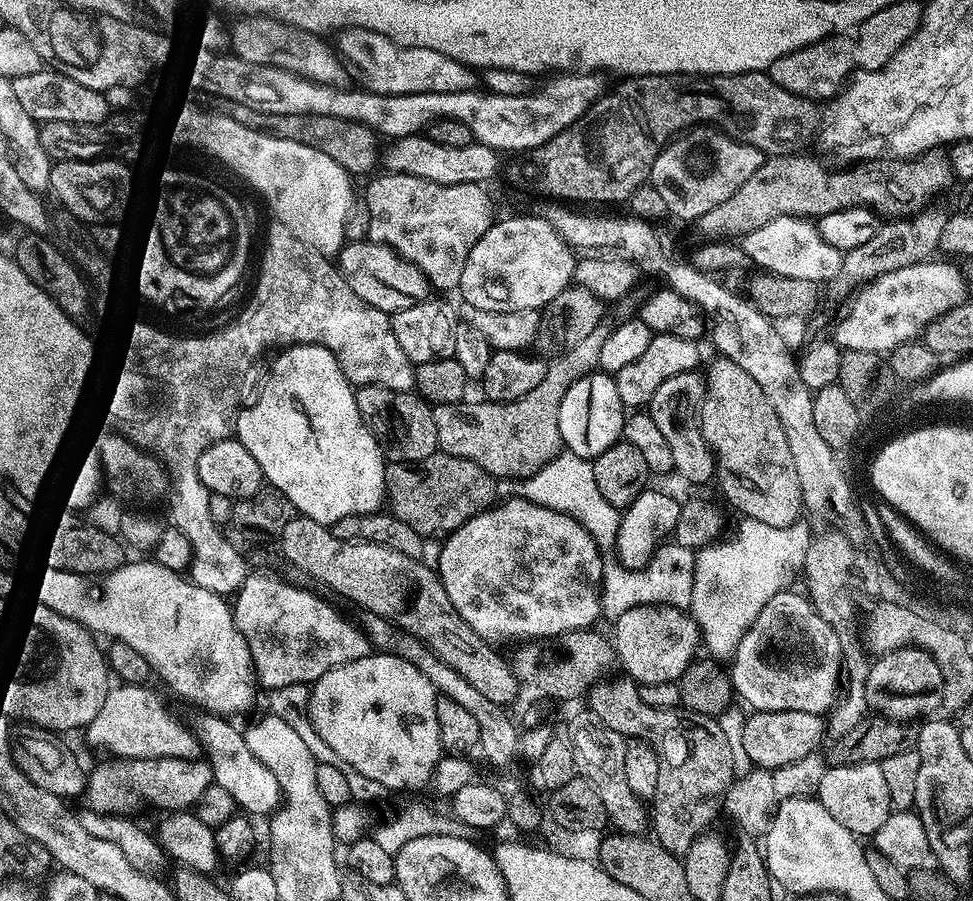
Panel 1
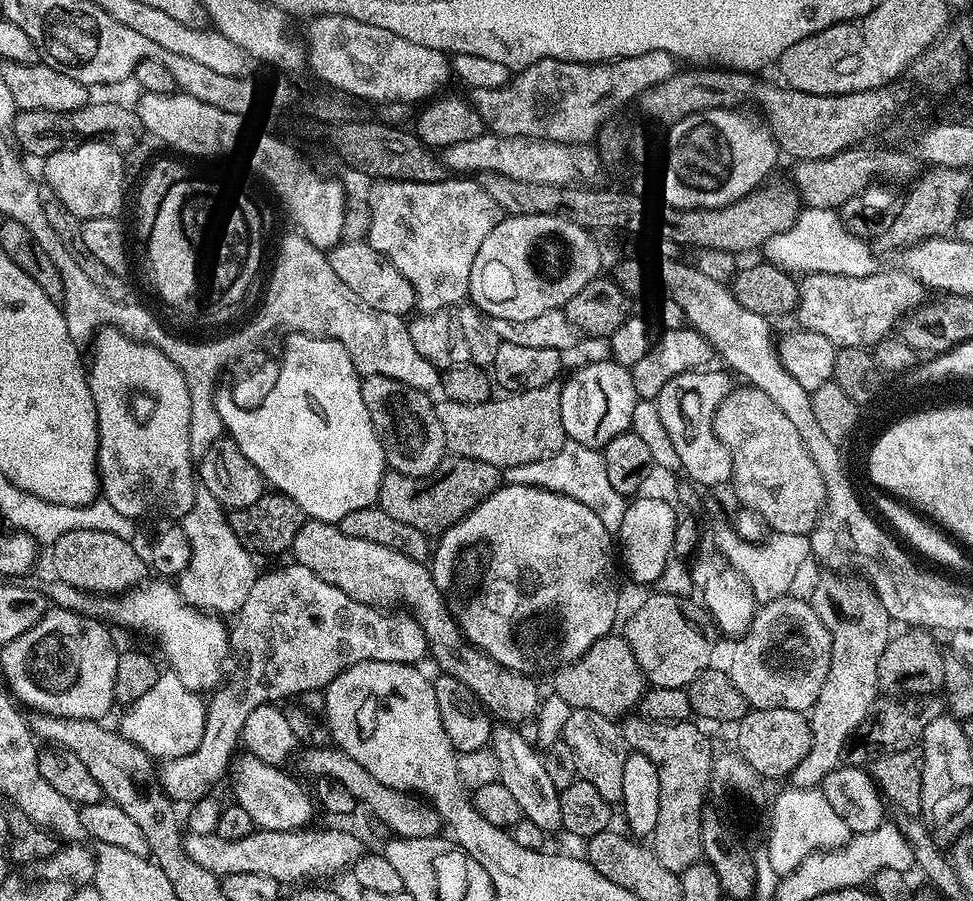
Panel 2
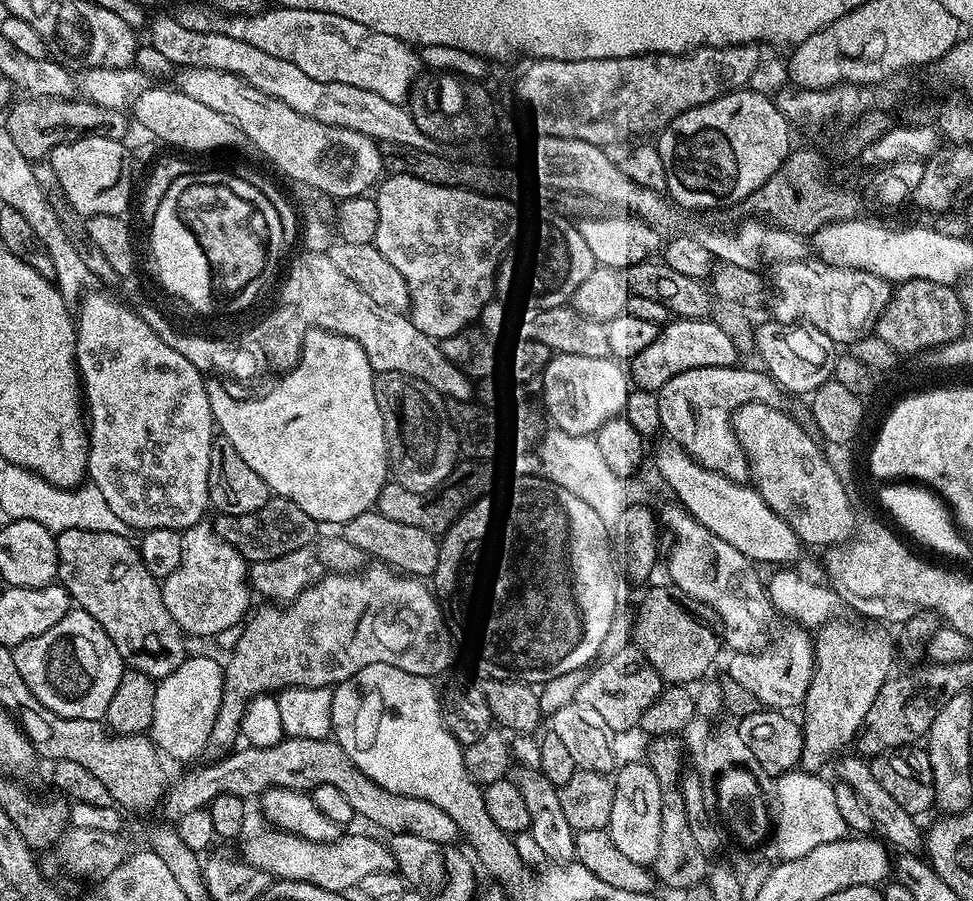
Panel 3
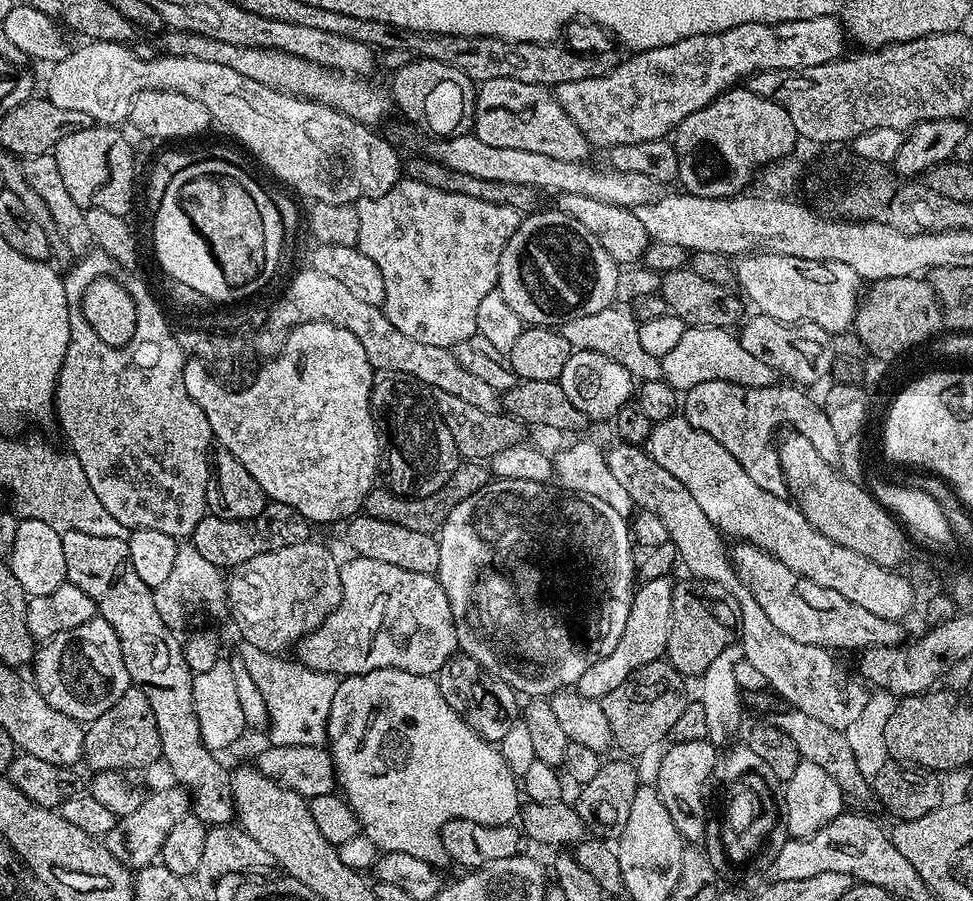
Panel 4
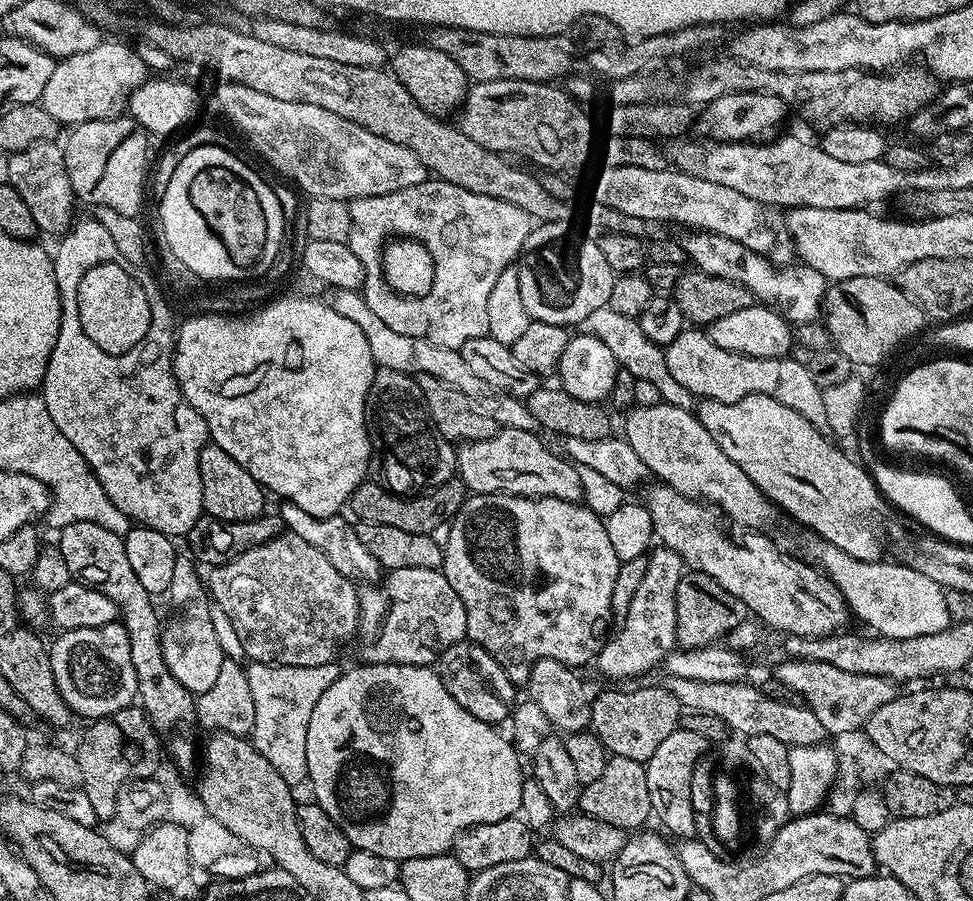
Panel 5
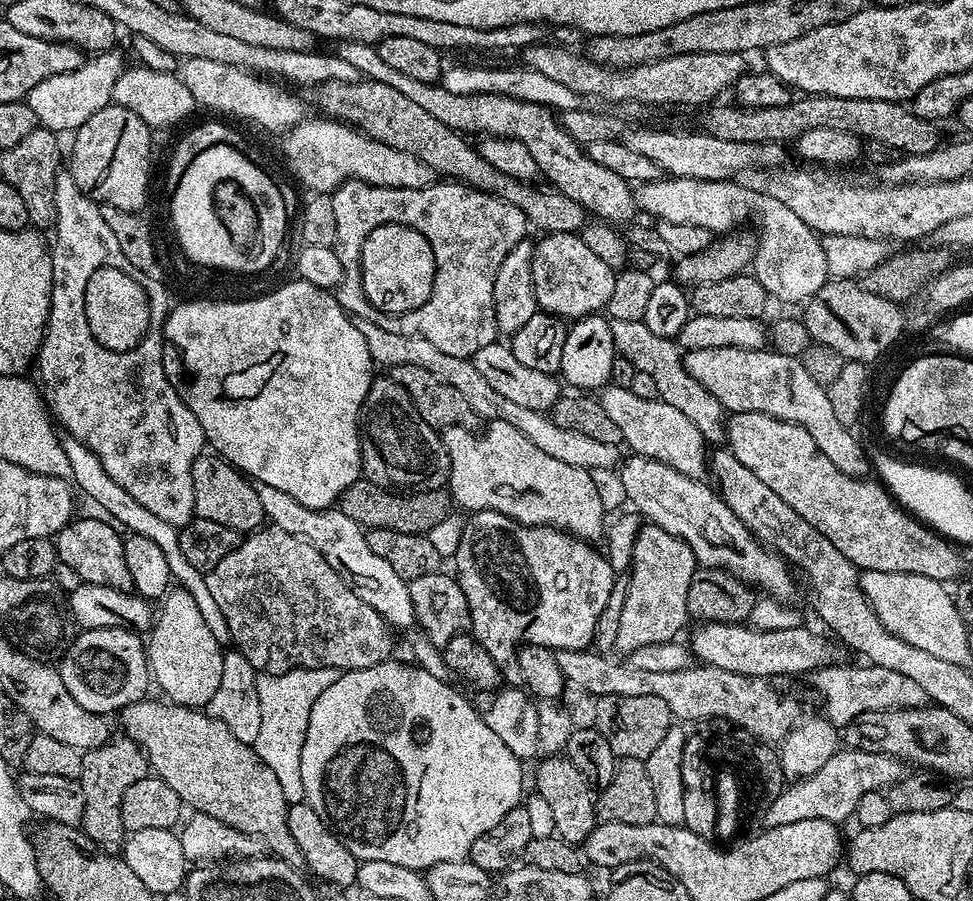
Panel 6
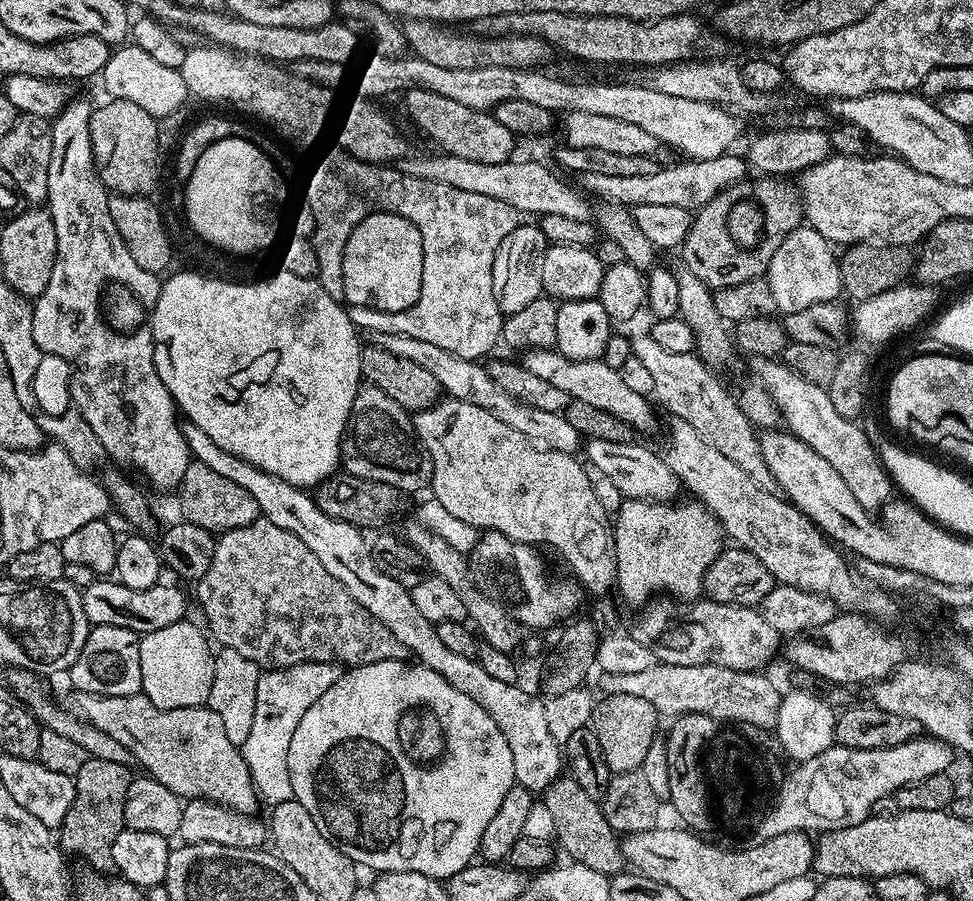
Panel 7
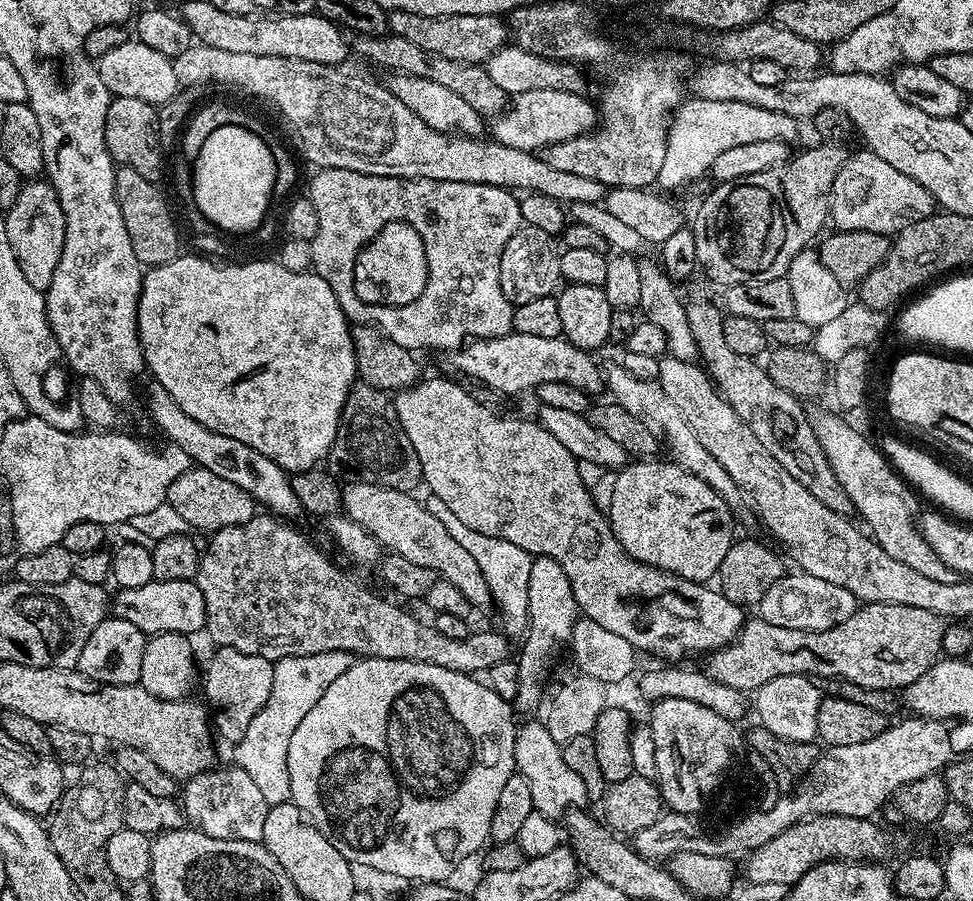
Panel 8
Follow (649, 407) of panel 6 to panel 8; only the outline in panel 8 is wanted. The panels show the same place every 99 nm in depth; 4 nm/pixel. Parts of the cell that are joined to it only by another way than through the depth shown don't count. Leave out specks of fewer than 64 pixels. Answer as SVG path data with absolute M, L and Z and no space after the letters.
M512 331L492 339L469 341L453 356L455 366L462 373L502 394L518 394L526 388L535 390L546 382L566 382L568 386L578 386L589 394L603 393L606 388L601 365L592 361L593 353L579 349L560 336L538 337Z

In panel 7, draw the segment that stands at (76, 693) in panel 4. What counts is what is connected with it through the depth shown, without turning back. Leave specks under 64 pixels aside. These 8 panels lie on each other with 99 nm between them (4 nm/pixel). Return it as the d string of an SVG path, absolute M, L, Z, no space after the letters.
M122 626L93 627L70 669L73 689L99 696L141 695L140 639L134 630L126 630Z

